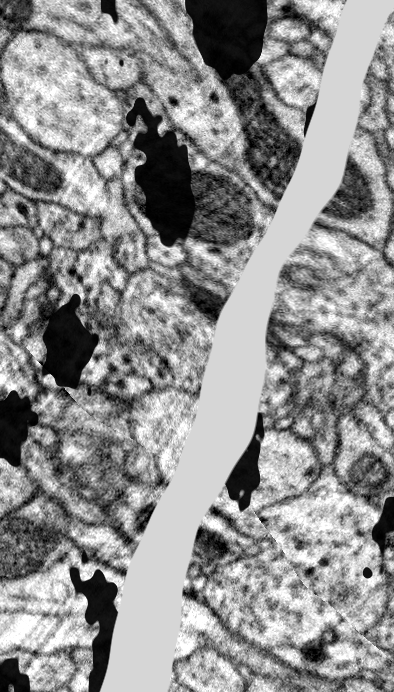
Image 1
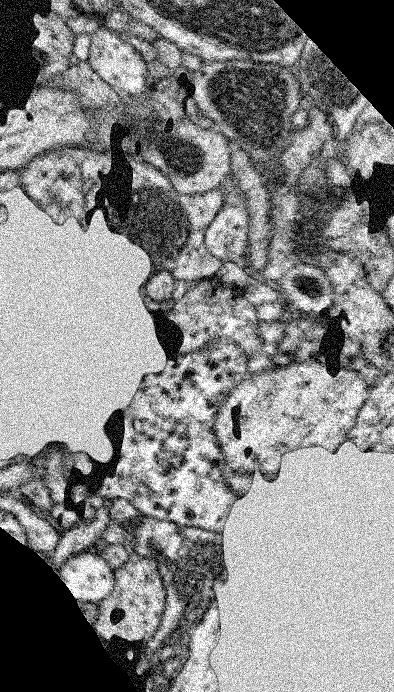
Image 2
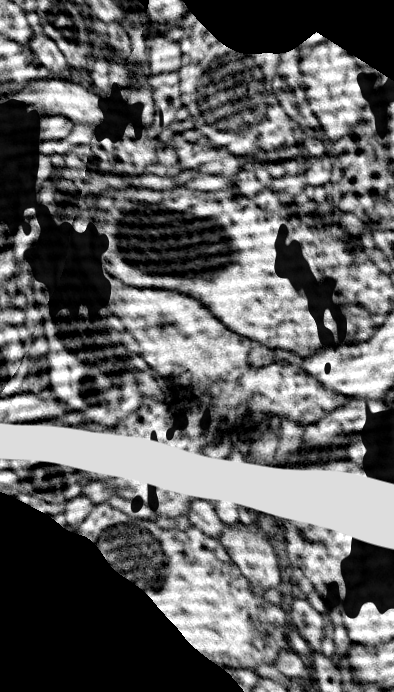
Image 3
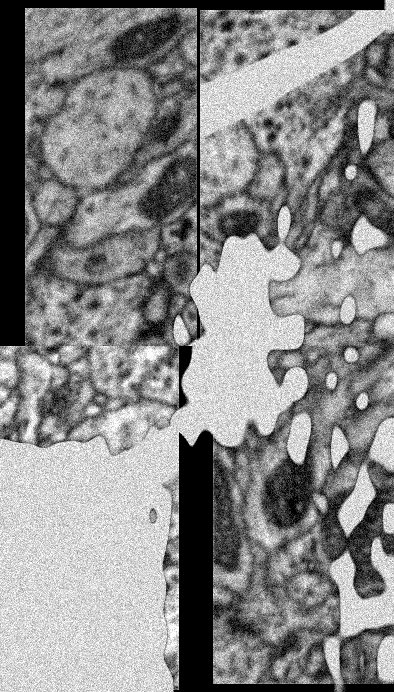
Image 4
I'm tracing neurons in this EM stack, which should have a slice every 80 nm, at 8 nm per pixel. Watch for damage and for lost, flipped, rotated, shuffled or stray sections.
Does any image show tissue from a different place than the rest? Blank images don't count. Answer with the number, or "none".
3

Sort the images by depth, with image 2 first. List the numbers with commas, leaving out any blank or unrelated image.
2, 4, 1

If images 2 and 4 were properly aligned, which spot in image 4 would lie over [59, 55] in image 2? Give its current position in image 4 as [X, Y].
[320, 349]

